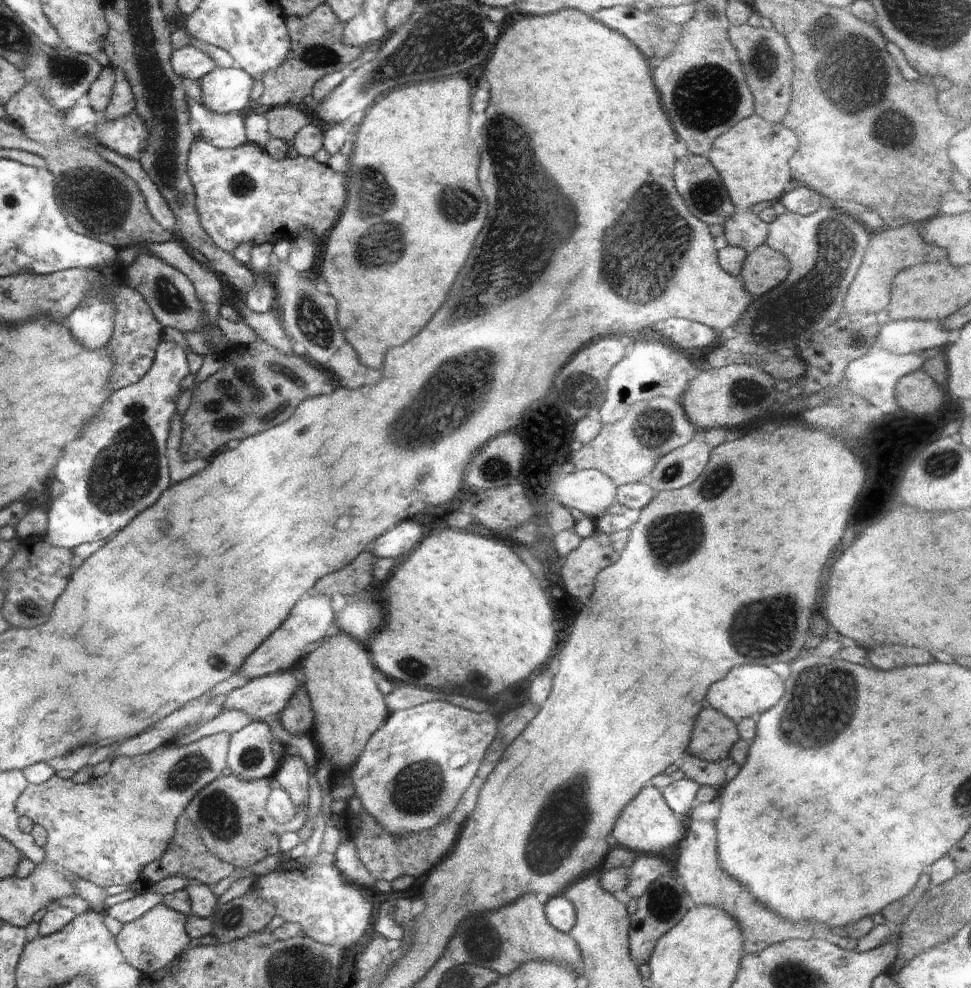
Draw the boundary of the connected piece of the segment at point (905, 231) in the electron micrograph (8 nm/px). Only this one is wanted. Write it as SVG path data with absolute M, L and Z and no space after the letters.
M912 224L908 226L900 226L900 228L892 228L892 230L882 230L878 232L870 246L868 252L864 256L864 262L846 294L844 300L844 313L854 314L854 312L864 312L864 314L874 314L880 308L886 308L888 300L890 300L890 286L892 286L892 278L912 266L912 264L924 264L924 262L936 262L946 258L946 250L938 248L938 246L928 246L922 236L914 230Z

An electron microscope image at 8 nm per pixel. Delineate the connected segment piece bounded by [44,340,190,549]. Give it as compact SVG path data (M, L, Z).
M162 340L151 370L138 383L114 390L103 411L88 426L88 432L84 432L78 442L64 448L64 456L60 456L60 464L56 464L56 480L60 481L62 489L56 498L48 499L47 532L44 535L48 543L71 549L84 542L106 540L114 532L122 530L136 514L152 506L170 486L166 440L170 421L176 413L176 401L182 395L180 382L190 374L189 370L185 348Z

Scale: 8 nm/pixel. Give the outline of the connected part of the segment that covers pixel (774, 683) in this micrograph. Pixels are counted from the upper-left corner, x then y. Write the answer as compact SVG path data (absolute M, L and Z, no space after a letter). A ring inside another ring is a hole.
M736 666L728 672L728 676L712 684L712 688L708 690L710 706L732 718L736 724L744 718L750 718L752 714L758 716L768 708L776 706L782 696L784 696L784 684L780 676L766 666Z

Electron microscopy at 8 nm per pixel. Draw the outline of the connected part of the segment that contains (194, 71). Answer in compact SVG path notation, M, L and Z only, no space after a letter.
M186 45L171 52L173 71L184 78L199 81L217 64L203 50L192 45Z

